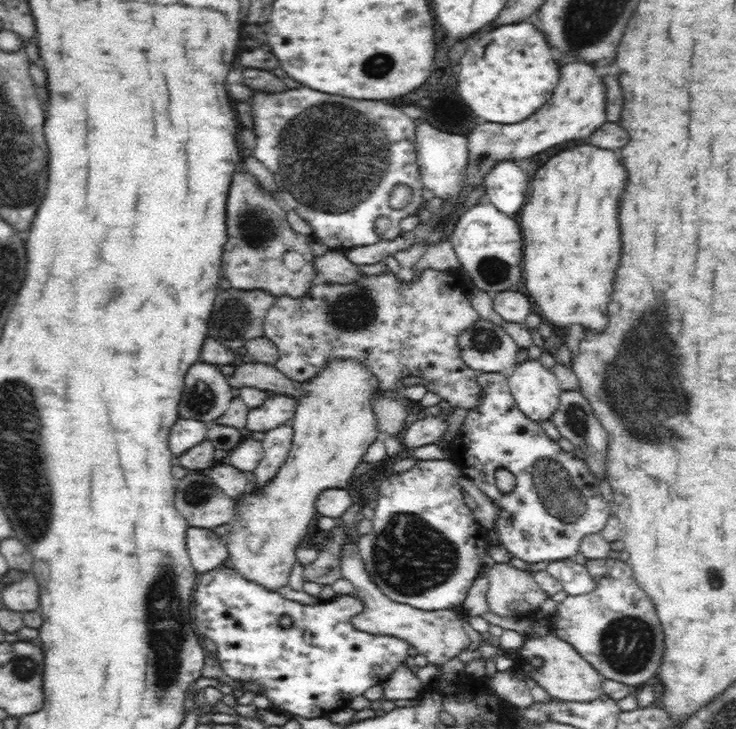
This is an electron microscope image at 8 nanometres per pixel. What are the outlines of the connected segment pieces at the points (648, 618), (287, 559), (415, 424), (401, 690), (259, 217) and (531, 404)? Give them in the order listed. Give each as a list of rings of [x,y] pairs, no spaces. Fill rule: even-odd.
[[[610,557],[588,559],[585,568],[596,583],[596,589],[589,594],[568,596],[560,602],[555,615],[547,616],[551,633],[570,643],[584,657],[584,660],[587,660],[606,679],[632,686],[640,686],[648,682],[658,672],[658,666],[662,662],[662,650],[664,650],[664,634],[654,604],[636,583],[633,571],[627,563],[619,559],[612,560]]]
[[[332,360],[323,371],[301,383],[301,397],[290,421],[293,437],[288,458],[268,484],[255,486],[250,493],[235,500],[231,531],[222,536],[234,569],[244,579],[260,584],[266,591],[278,591],[289,584],[290,572],[297,560],[295,548],[306,538],[308,525],[318,513],[315,509],[317,496],[326,489],[346,488],[354,470],[363,462],[368,446],[382,438],[372,409],[374,398],[381,393],[376,375],[358,360]]]
[[[451,408],[448,414],[444,415],[442,412],[439,417],[434,415],[426,415],[423,419],[414,420],[403,434],[402,446],[404,452],[415,449],[426,444],[434,444],[444,434],[448,427],[447,419],[452,414],[455,408]]]
[[[406,663],[400,664],[388,677],[386,682],[381,684],[384,696],[380,699],[383,704],[390,704],[397,700],[411,701],[418,699],[424,684],[415,675],[414,670],[410,670]]]
[[[239,169],[232,176],[227,200],[228,242],[226,242],[224,256],[222,256],[222,272],[228,278],[231,287],[243,291],[258,289],[276,297],[302,297],[308,294],[310,286],[317,281],[313,268],[315,256],[311,245],[306,243],[305,235],[298,234],[290,228],[287,220],[288,209],[280,201],[280,195],[272,195],[260,185],[254,175]]]
[[[528,359],[514,366],[506,379],[517,407],[528,419],[540,424],[551,420],[563,388],[550,369],[544,368],[538,359]]]

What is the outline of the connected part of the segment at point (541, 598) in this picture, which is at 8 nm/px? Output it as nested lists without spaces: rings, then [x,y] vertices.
[[[510,563],[494,564],[488,570],[485,581],[488,582],[485,588],[488,591],[486,594],[488,609],[490,609],[490,612],[501,616],[529,617],[534,611],[540,610],[542,604],[549,598],[546,592],[536,583],[533,574],[518,570]]]

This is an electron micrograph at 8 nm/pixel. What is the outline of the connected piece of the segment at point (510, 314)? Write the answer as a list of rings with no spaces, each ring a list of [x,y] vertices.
[[[505,290],[493,293],[493,308],[506,322],[523,324],[532,310],[532,302],[522,292]]]

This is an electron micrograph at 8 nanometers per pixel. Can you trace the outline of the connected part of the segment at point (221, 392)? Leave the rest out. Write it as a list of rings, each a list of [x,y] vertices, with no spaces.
[[[195,363],[184,380],[185,390],[179,402],[179,418],[208,423],[226,412],[231,400],[232,386],[219,366]]]

